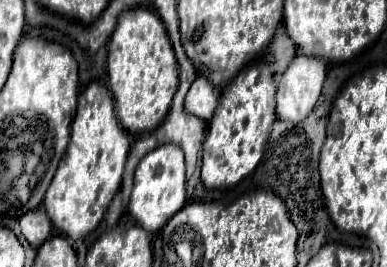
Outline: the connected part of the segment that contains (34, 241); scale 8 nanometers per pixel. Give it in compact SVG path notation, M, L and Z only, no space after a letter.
M35 209L31 213L25 213L21 219L21 233L31 243L31 247L39 249L45 239L51 235L51 221L43 209Z

